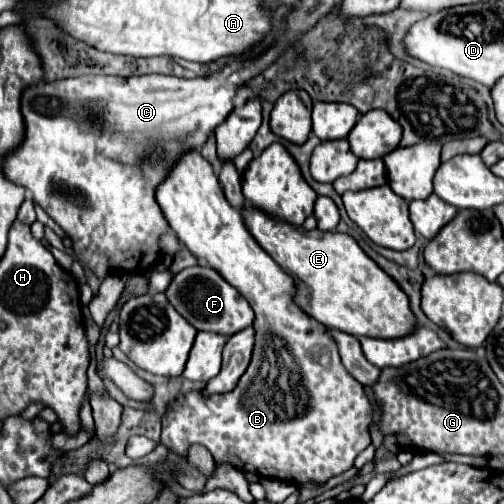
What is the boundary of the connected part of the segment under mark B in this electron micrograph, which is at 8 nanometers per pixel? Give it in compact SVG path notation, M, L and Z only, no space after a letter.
M199 151L185 153L185 157L177 161L173 173L169 173L169 179L157 187L157 203L179 241L197 259L205 259L207 265L213 267L227 283L231 283L255 311L253 357L237 387L229 393L211 397L203 397L197 391L179 397L163 419L163 445L175 451L179 457L185 457L189 445L201 443L219 463L231 463L235 469L243 469L243 473L251 471L259 477L279 479L293 485L303 485L309 481L321 485L327 479L351 469L355 457L367 445L371 445L369 427L373 421L373 405L363 393L363 385L343 369L337 343L329 335L327 327L307 315L293 301L297 293L293 277L281 271L281 267L275 265L273 259L253 239L243 223L241 213L233 209L229 201L225 201L213 167L201 157Z

